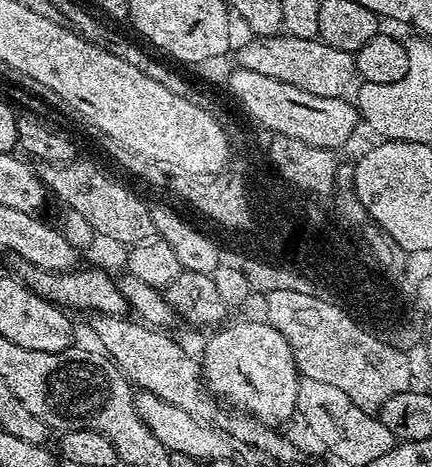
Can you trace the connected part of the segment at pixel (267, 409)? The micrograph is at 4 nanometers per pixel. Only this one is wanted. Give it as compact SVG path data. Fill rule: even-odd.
M229 322L213 330L209 334L213 335L204 343L202 374L209 392L217 400L225 399L243 414L276 429L281 426L279 423L296 415L298 385L302 376L286 337L282 337L282 333L268 322L259 322Z

